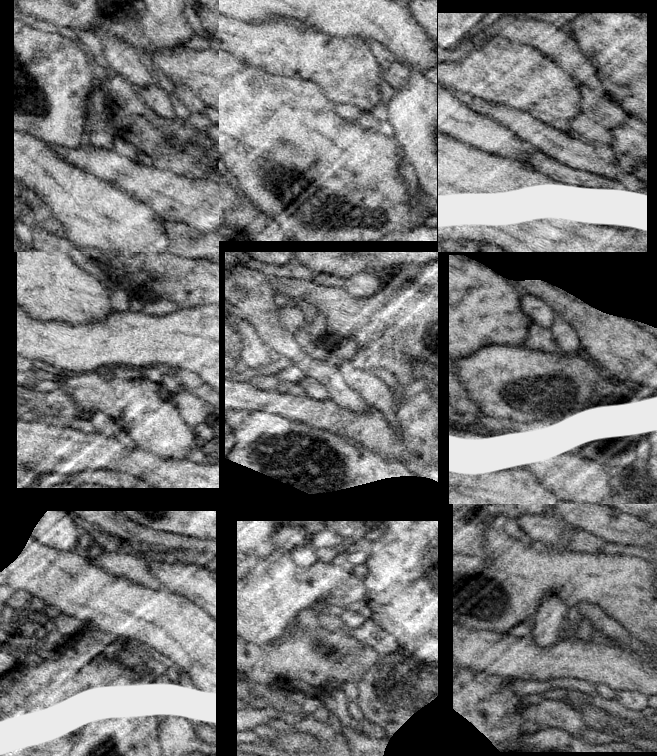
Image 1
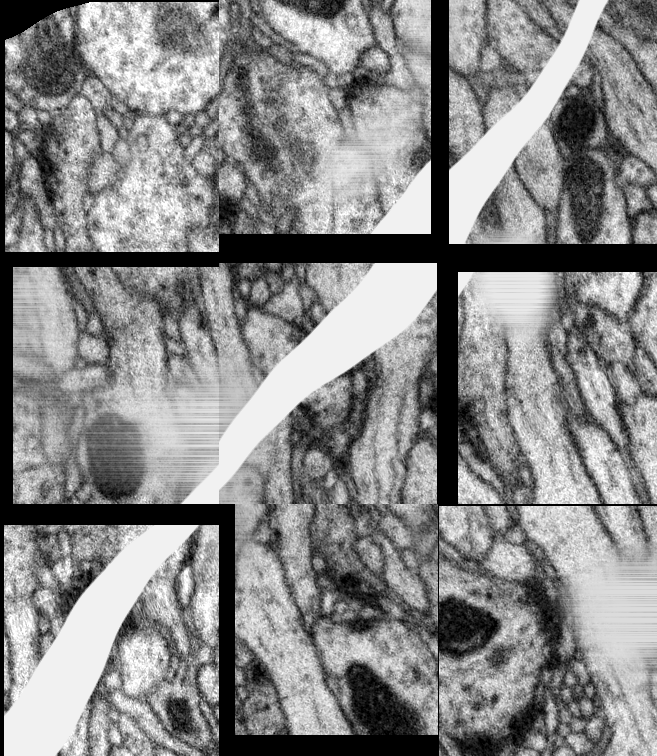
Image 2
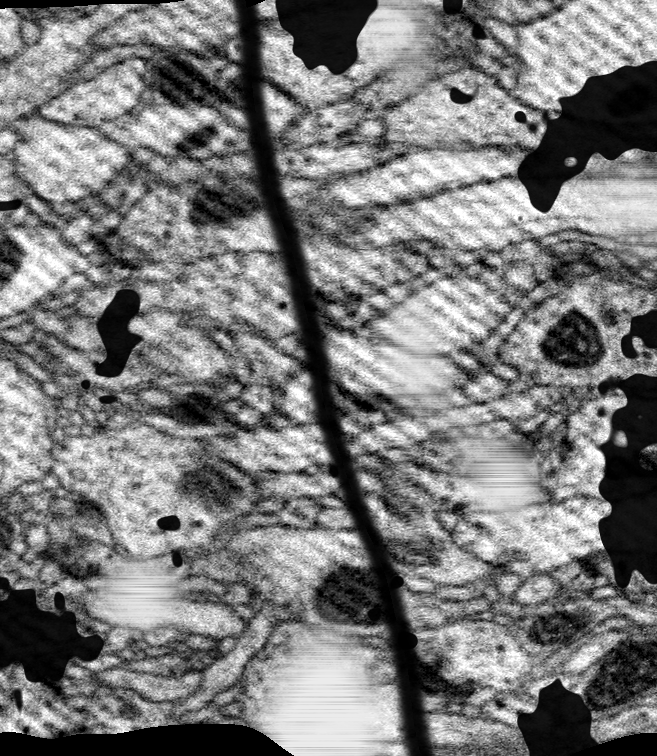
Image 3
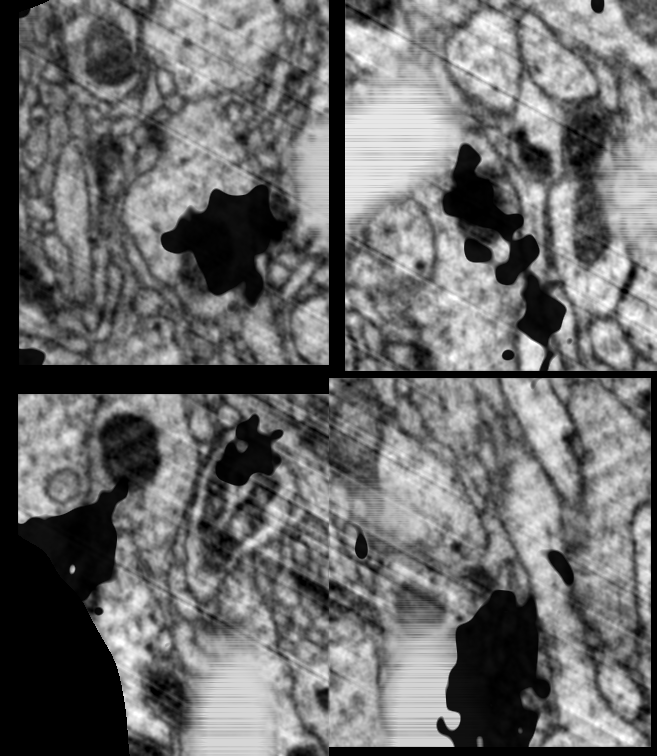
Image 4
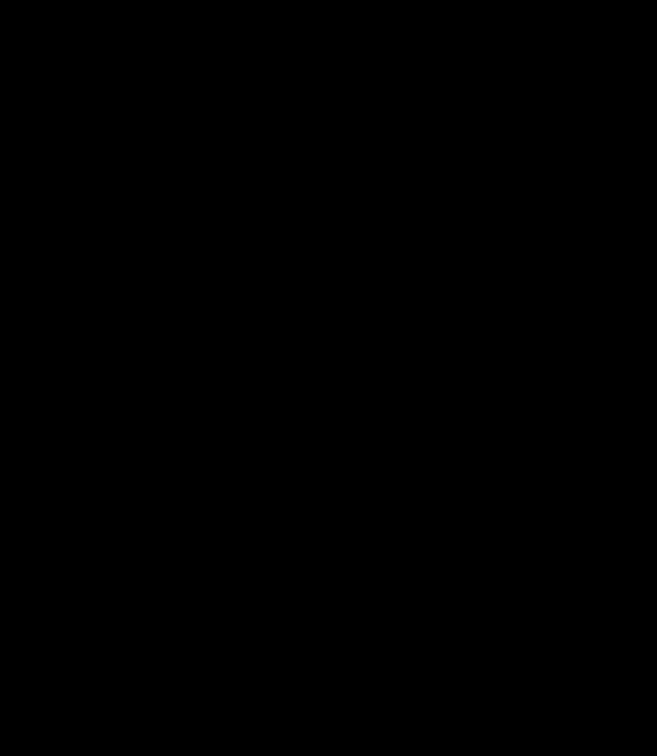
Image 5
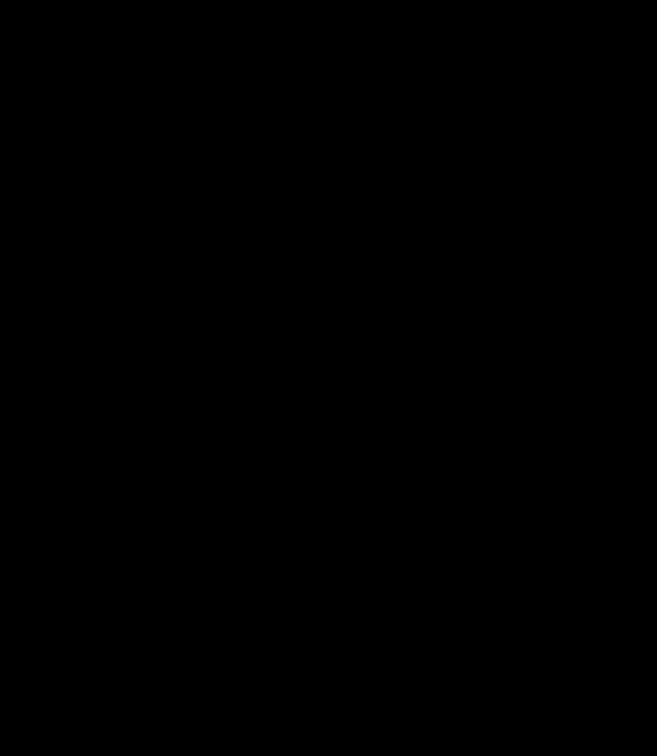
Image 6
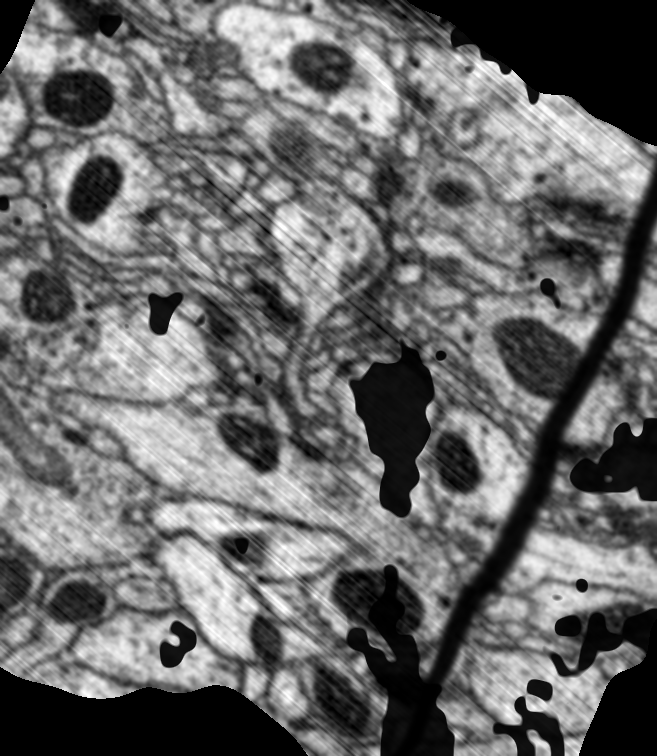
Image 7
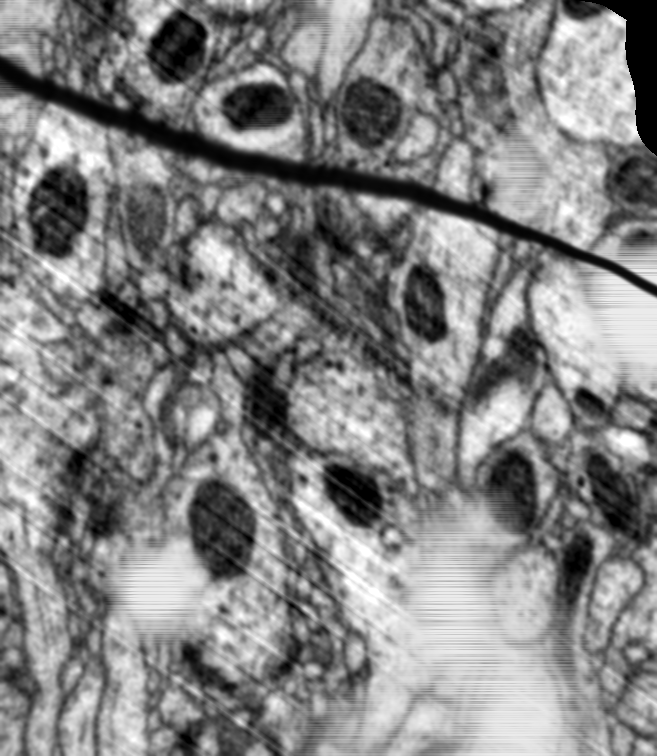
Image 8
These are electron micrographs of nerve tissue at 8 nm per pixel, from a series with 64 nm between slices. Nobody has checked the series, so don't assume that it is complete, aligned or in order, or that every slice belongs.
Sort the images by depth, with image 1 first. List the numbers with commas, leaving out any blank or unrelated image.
1, 2, 3, 4, 7, 8

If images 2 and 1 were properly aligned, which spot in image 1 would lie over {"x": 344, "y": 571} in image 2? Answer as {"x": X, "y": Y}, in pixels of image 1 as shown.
{"x": 137, "y": 130}

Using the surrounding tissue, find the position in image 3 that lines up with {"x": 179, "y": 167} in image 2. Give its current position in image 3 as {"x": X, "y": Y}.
{"x": 113, "y": 448}

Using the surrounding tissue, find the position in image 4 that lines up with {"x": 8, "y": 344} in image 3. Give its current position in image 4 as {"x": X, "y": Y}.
{"x": 303, "y": 37}

